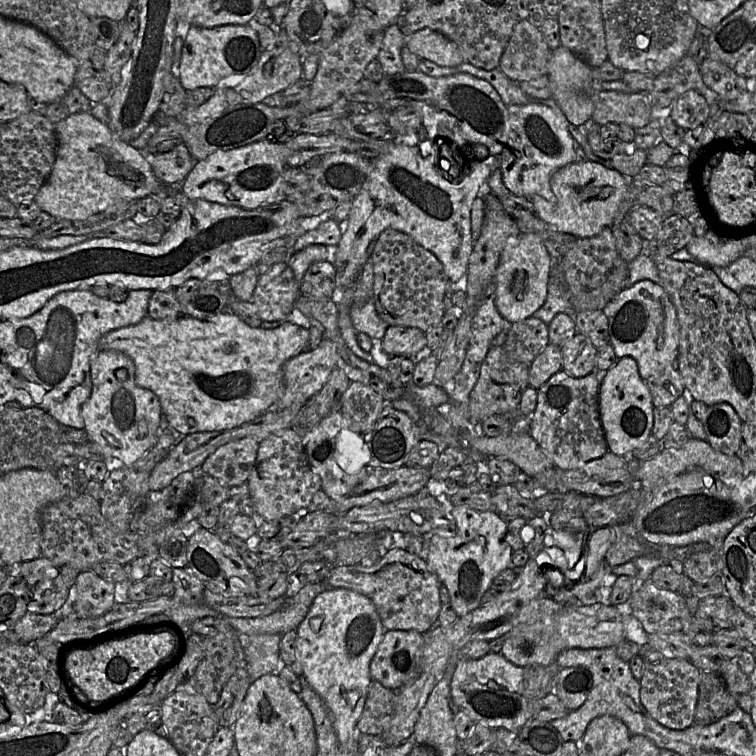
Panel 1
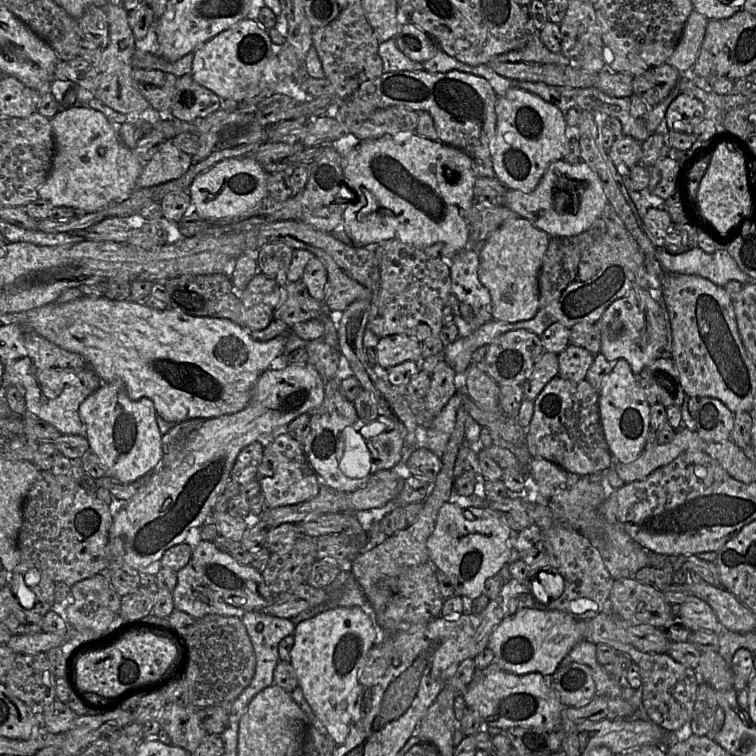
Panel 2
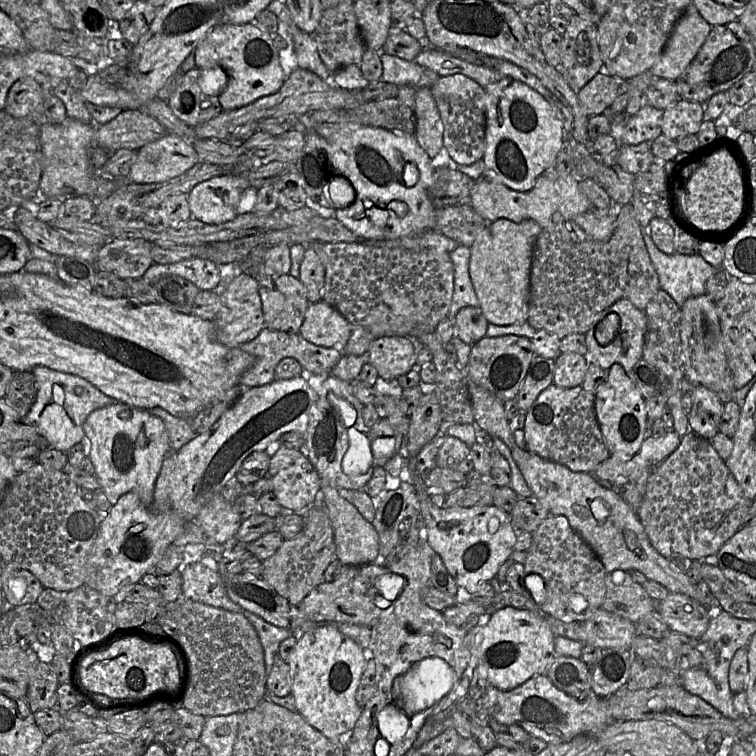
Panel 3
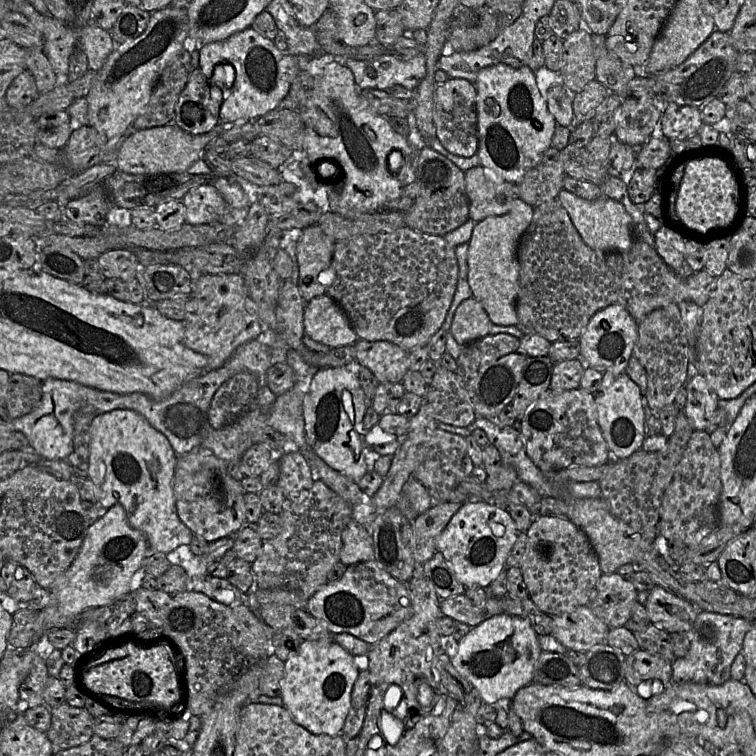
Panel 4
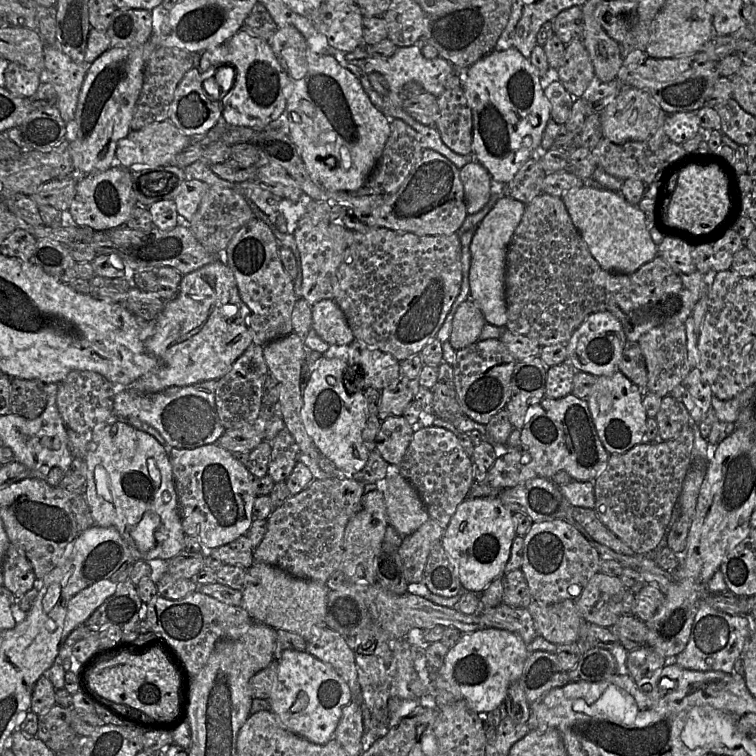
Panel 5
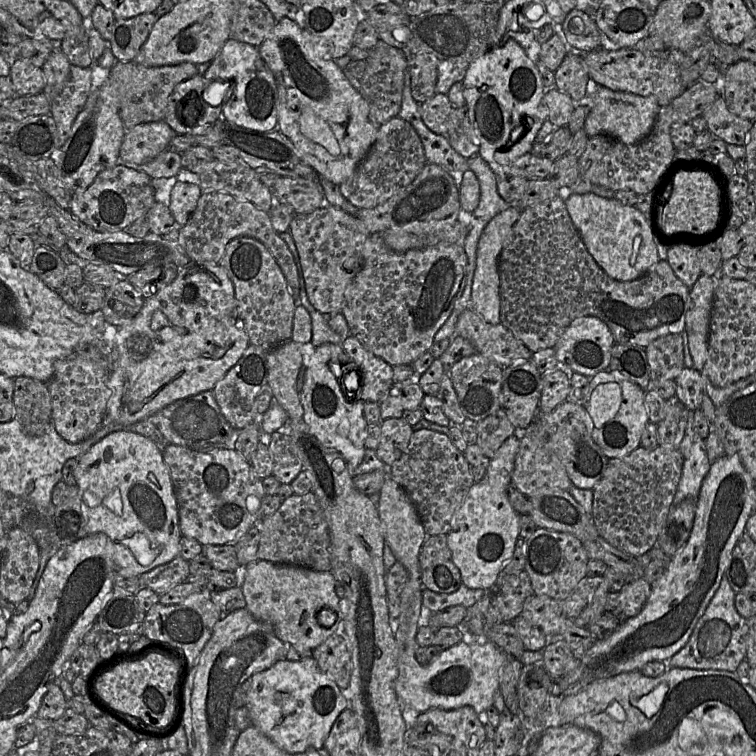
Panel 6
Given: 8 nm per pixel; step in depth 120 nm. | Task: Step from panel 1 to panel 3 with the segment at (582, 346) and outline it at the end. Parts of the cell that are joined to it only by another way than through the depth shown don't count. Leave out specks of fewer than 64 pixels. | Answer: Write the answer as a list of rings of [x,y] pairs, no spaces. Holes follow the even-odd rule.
[[[560,353],[555,360],[553,383],[562,388],[581,386],[588,366],[591,362],[588,356],[578,353]]]

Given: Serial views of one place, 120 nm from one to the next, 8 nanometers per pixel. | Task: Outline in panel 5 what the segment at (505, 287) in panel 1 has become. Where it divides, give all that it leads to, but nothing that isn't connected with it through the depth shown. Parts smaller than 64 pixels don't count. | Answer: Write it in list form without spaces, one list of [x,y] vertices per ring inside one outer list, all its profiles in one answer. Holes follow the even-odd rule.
[[[502,196],[476,227],[470,244],[470,298],[481,310],[487,324],[505,328],[507,306],[505,296],[505,263],[507,248],[525,211],[522,202]]]

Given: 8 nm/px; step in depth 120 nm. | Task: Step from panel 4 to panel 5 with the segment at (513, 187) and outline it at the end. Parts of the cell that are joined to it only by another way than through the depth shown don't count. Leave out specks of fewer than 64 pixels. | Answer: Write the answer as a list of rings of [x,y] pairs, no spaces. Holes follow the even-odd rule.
[[[477,161],[460,169],[468,215],[478,213],[490,200],[493,180],[489,172]]]

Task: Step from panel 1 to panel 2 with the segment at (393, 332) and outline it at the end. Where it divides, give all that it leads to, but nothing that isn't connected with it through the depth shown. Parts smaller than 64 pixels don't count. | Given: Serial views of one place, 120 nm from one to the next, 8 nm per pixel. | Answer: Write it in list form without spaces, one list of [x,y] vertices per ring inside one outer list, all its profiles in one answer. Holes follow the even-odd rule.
[[[389,335],[380,338],[377,346],[377,364],[387,370],[405,361],[420,363],[422,343],[406,335]]]

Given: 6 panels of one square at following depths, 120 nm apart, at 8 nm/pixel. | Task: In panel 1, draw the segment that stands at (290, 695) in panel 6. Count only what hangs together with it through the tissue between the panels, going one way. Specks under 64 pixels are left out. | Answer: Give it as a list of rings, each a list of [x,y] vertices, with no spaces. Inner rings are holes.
[[[341,587],[320,593],[296,629],[303,675],[328,708],[341,750],[360,749],[357,722],[372,681],[370,662],[385,631],[371,599]]]

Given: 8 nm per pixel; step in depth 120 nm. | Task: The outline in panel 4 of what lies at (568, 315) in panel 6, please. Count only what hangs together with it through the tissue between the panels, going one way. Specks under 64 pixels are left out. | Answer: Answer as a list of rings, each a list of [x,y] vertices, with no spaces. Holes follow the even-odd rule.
[[[558,197],[534,207],[532,221],[518,243],[517,259],[519,291],[516,299],[516,326],[524,335],[538,334],[551,343],[579,339],[591,317],[612,304],[623,306],[637,322],[653,310],[670,303],[692,301],[703,307],[716,284],[716,278],[704,269],[685,275],[673,271],[658,255],[656,249],[636,237],[635,232],[634,242],[628,251],[597,251],[590,248],[581,238]]]

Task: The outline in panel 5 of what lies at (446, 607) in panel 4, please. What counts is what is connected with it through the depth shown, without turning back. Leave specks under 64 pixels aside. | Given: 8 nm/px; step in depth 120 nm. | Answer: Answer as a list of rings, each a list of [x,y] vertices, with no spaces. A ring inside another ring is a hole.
[[[502,602],[493,608],[480,608],[478,615],[483,627],[512,632],[519,636],[526,645],[530,644],[539,635],[527,608],[514,608]]]

